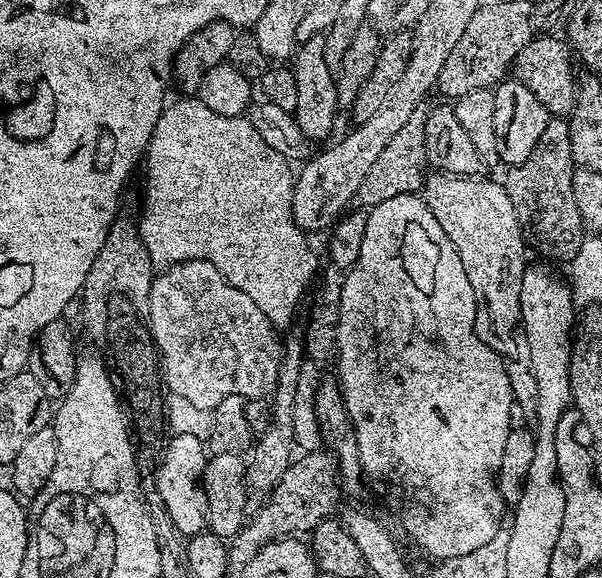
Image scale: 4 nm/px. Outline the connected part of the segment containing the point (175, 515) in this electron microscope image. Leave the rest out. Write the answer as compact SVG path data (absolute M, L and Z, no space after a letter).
M173 434L159 456L154 472L156 488L162 497L162 505L174 525L185 537L201 534L208 525L208 506L204 496L202 480L206 462L205 444L196 436Z

